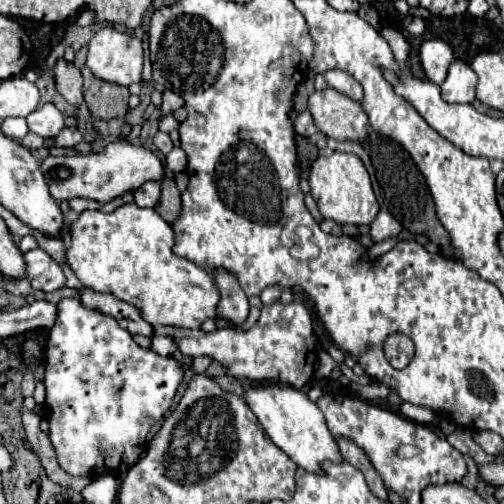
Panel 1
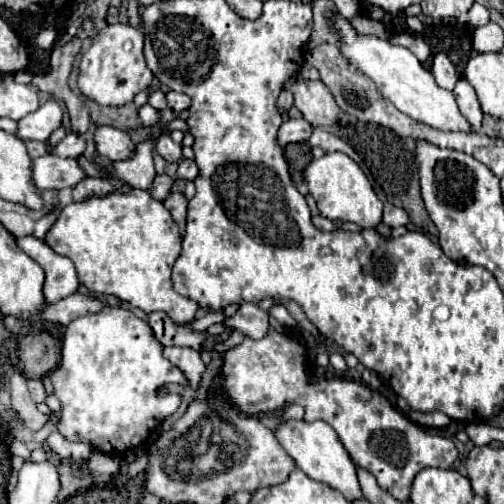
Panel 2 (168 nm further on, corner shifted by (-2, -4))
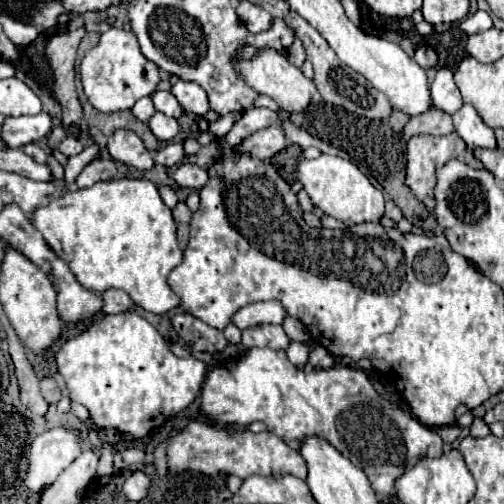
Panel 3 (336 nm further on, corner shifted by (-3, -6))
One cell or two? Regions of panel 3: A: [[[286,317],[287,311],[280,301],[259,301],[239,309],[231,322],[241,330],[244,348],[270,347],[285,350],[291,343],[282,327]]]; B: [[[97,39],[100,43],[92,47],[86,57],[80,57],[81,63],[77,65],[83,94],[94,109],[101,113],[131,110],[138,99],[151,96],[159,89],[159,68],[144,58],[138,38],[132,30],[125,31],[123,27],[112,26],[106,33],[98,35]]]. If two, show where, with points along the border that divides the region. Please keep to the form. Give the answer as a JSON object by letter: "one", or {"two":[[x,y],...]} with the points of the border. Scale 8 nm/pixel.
{"A":{"two":[[281,325],[258,323],[248,325],[241,330]]},"B":"one"}

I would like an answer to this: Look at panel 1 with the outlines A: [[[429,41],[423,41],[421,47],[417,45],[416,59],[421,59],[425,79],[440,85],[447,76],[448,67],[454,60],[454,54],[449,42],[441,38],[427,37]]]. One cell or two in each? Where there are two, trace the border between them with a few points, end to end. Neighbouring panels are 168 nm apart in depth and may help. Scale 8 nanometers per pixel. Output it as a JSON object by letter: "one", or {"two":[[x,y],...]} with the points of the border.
{"A":"one"}

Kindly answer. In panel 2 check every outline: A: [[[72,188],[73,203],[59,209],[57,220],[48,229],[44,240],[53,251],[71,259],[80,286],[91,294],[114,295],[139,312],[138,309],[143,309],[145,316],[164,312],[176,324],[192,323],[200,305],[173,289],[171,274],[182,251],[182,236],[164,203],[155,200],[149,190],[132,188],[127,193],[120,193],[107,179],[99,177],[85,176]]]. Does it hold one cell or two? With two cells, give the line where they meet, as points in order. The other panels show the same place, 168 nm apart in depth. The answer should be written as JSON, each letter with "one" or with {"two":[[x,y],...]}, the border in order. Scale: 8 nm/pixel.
{"A":{"two":[[114,190],[104,195],[90,194],[82,200],[73,201]]}}

